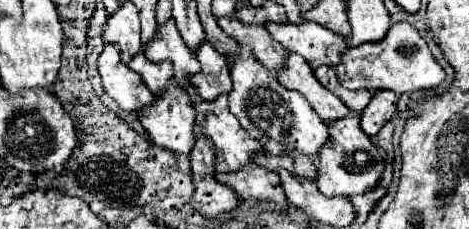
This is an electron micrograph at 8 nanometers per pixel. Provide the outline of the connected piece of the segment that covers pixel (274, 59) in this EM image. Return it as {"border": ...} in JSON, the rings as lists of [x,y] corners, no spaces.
{"border":[[[227,16],[219,20],[223,32],[235,38],[239,44],[247,44],[253,48],[255,58],[273,74],[279,72],[283,60],[287,58],[287,50],[271,38],[271,34],[261,24],[243,24],[237,16]]]}

